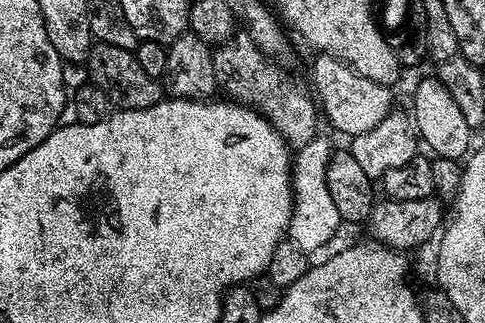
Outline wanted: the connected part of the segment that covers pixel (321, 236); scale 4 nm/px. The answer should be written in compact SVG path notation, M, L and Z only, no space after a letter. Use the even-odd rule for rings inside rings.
M324 135L311 139L302 149L296 150L291 161L293 174L293 214L289 220L288 240L293 241L305 254L313 255L316 249L321 249L337 233L337 228L343 225L338 208L335 207L331 194L327 191L327 167L335 150L335 145Z

